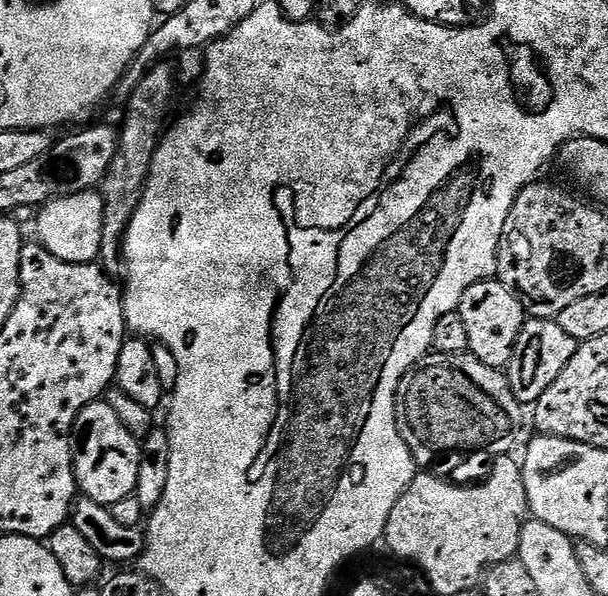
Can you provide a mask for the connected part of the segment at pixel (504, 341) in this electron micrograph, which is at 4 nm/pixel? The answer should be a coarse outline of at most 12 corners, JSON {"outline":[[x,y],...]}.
{"outline":[[497,278],[473,282],[457,311],[467,352],[506,369],[529,319]]}

